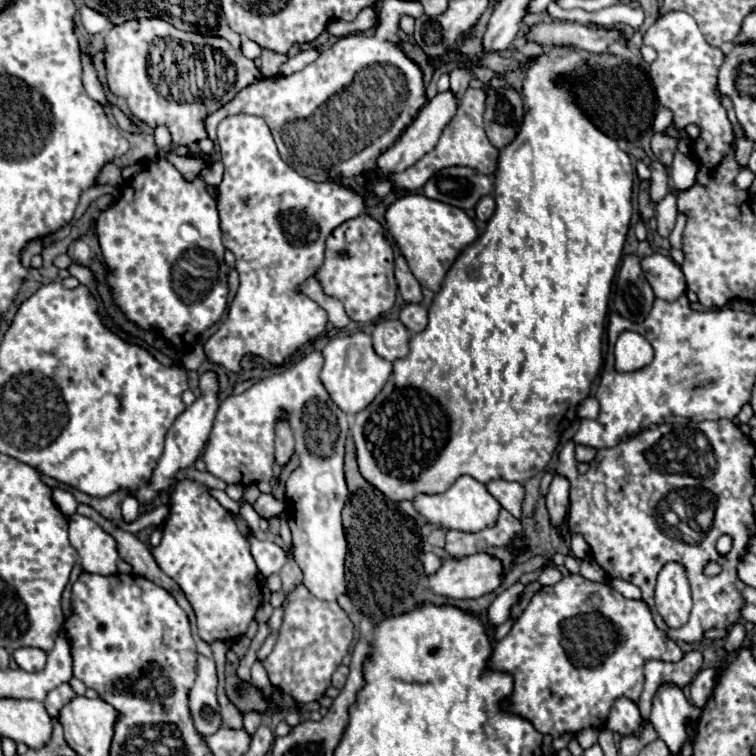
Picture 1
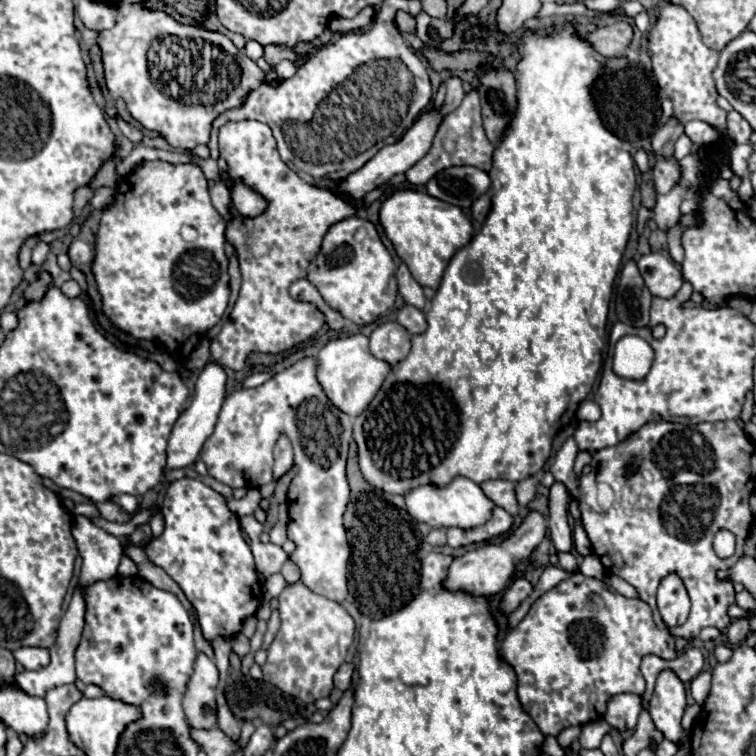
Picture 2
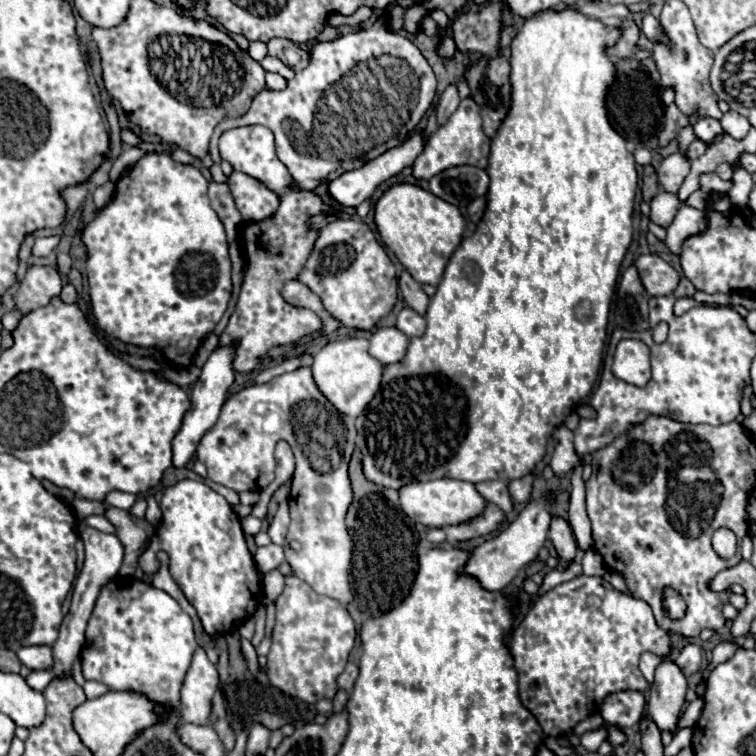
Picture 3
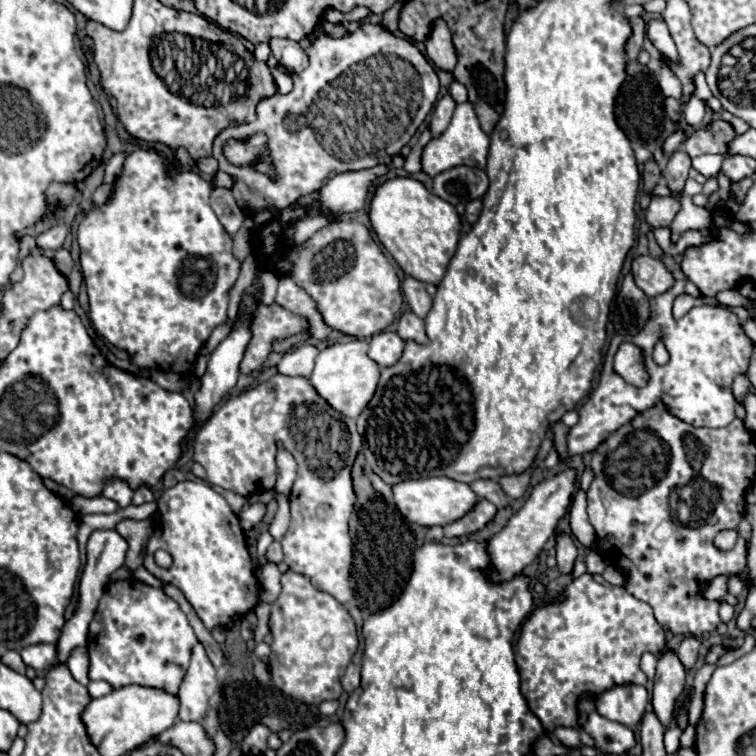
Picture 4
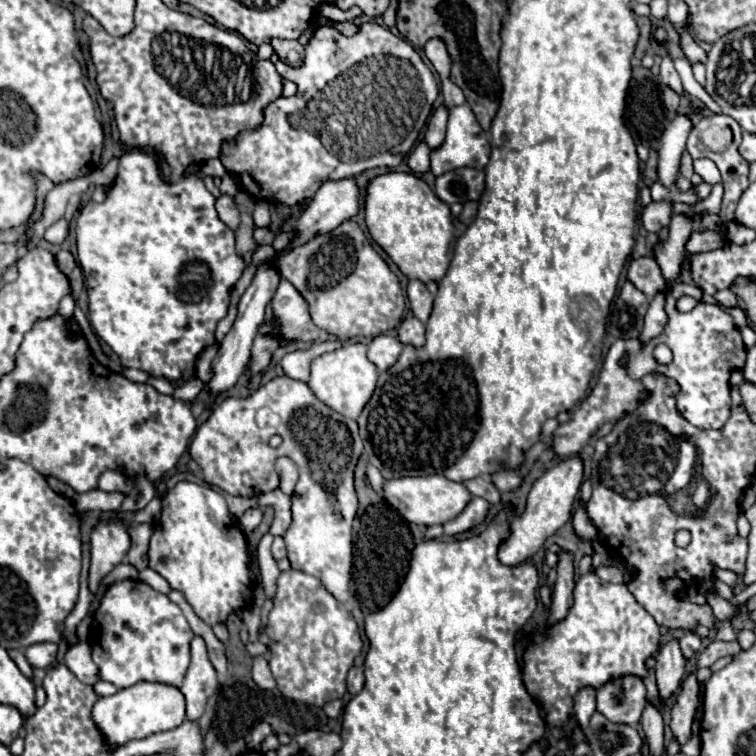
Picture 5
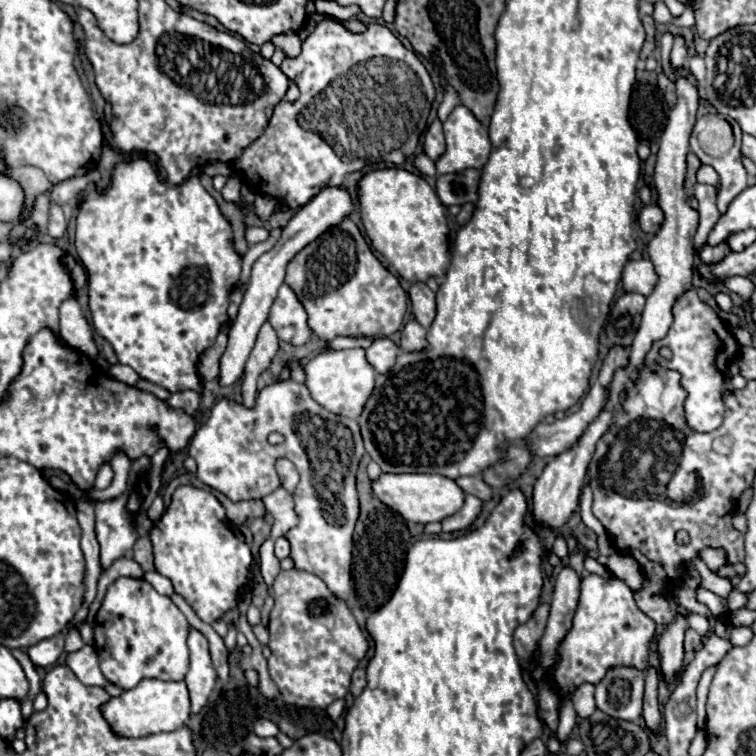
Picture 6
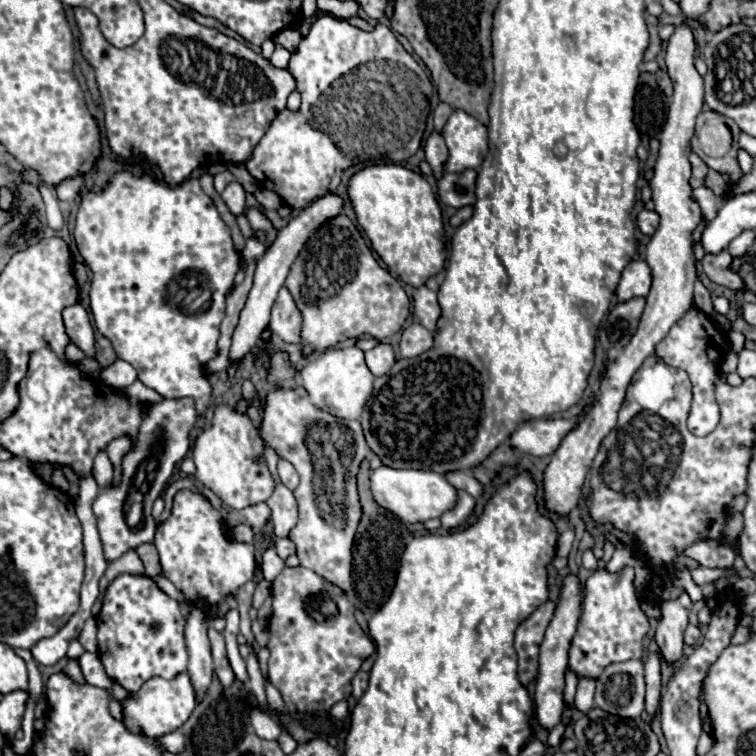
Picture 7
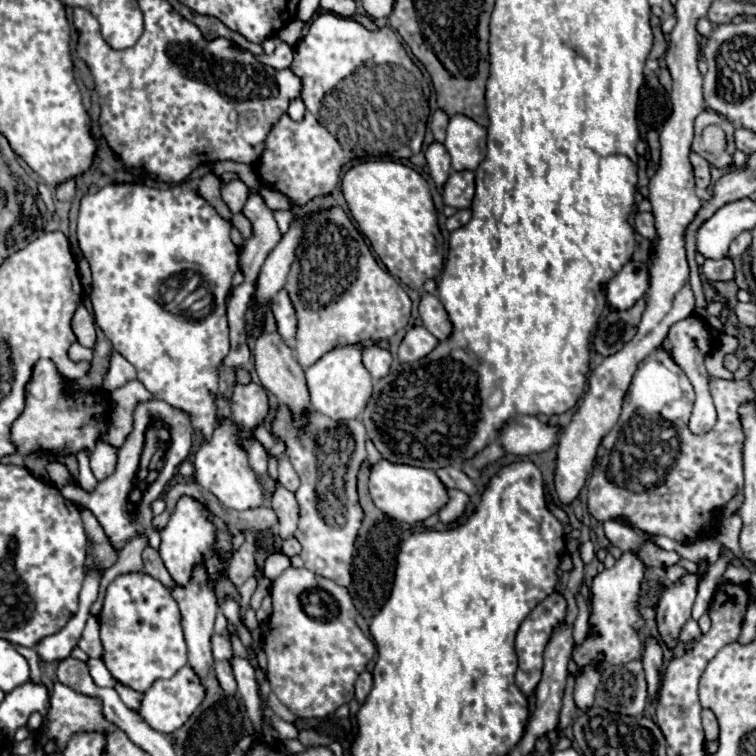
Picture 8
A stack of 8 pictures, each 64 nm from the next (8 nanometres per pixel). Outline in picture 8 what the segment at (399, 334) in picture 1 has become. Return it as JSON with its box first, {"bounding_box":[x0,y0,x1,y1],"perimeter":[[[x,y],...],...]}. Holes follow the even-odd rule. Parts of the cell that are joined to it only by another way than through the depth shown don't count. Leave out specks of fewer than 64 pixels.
{"bounding_box":[362,346,392,380],"perimeter":[[[370,346],[370,348],[362,350],[362,364],[374,380],[380,380],[388,374],[390,364],[392,364],[392,356],[388,350],[384,350],[380,346]]]}

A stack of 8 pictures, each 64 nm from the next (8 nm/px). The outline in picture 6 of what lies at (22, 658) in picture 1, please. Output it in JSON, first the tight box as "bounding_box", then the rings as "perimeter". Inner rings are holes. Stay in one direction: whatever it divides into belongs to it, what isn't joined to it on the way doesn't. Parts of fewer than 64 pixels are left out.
{"bounding_box":[28,634,64,666],"perimeter":[[[56,634],[52,638],[40,640],[32,648],[28,648],[28,656],[36,666],[54,666],[60,654],[64,652],[64,634]]]}

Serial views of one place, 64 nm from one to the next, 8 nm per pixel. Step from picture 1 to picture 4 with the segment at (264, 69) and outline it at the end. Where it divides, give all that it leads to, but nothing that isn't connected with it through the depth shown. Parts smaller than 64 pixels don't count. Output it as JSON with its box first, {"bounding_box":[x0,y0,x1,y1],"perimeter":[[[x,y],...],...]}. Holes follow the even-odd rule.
{"bounding_box":[270,38,308,72],"perimeter":[[[272,38],[270,48],[274,58],[284,64],[290,72],[300,72],[308,66],[308,56],[302,50],[302,46],[294,40],[282,40],[282,38]]]}

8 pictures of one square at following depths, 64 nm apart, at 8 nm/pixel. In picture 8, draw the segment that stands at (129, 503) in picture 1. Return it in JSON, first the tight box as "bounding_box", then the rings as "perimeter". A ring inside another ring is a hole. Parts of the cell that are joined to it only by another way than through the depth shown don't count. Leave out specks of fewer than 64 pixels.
{"bounding_box":[90,438,116,480],"perimeter":[[[100,438],[96,442],[96,448],[90,456],[90,468],[96,476],[96,480],[104,480],[106,476],[110,476],[116,468],[116,448],[106,440],[106,438]]]}

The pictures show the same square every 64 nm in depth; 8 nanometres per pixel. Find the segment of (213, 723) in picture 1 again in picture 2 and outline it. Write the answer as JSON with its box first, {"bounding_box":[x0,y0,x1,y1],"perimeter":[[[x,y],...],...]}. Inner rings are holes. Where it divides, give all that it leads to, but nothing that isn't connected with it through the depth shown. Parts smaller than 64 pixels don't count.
{"bounding_box":[184,652,218,728],"perimeter":[[[198,652],[194,672],[184,692],[184,714],[192,728],[216,726],[216,700],[214,688],[218,684],[218,670],[204,652]]]}

